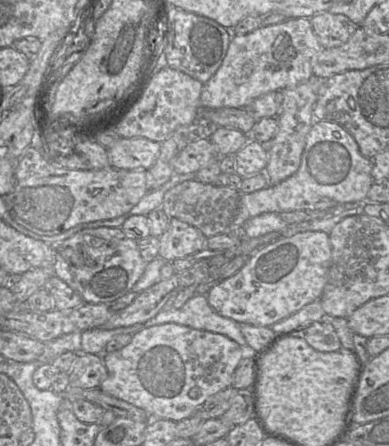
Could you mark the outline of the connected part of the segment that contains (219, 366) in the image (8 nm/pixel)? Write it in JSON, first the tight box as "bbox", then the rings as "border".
{"bbox":[99,323,245,423],"border":[[[176,323],[154,325],[135,333],[131,342],[122,349],[105,352],[106,376],[99,388],[145,410],[151,418],[168,419],[178,423],[193,416],[208,397],[231,386],[234,371],[245,354],[244,348],[223,334]]]}

